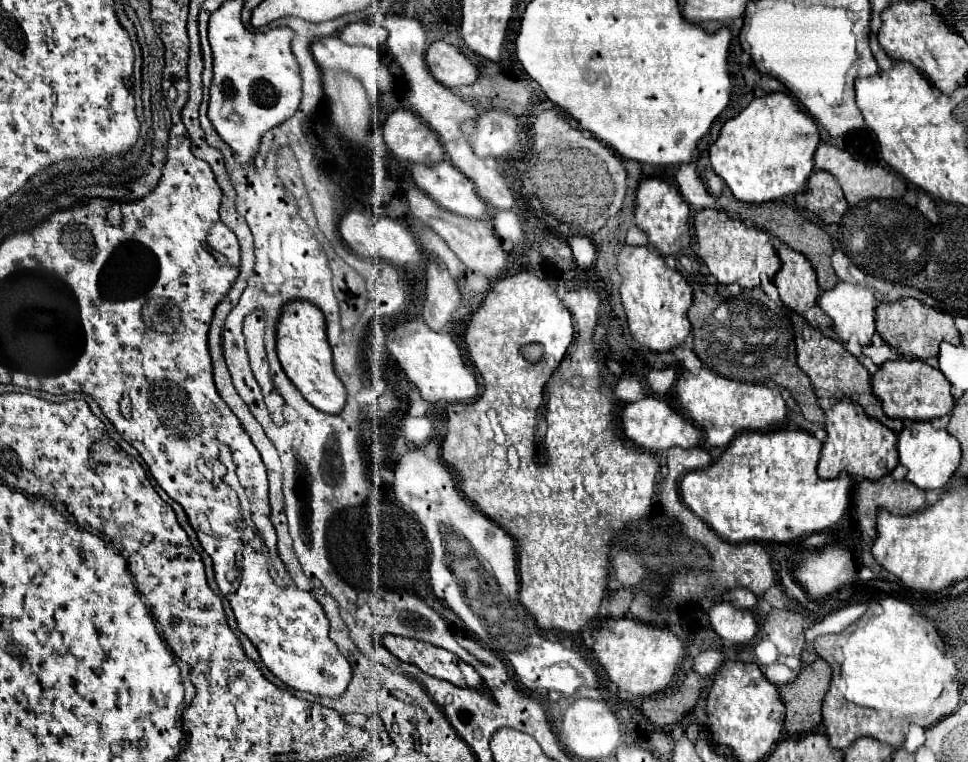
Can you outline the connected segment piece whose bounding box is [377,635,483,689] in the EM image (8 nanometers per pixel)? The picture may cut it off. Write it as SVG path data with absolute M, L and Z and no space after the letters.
M383 635L383 637L377 637L377 641L399 661L417 665L427 675L451 681L459 687L481 689L483 681L477 675L477 671L451 651L439 649L419 639L409 639L399 635Z

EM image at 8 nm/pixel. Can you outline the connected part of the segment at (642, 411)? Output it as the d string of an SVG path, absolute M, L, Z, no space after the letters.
M643 397L639 401L627 403L623 407L621 413L621 423L623 423L623 431L625 435L639 447L651 451L651 453L659 453L671 447L695 447L701 441L701 431L699 427L695 427L691 421L687 421L683 415L679 415L677 411L673 411L665 401L659 401L655 397Z

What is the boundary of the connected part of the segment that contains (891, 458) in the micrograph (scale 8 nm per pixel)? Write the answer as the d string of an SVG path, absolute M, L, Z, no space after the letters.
M837 401L825 413L825 431L827 439L821 449L821 459L817 465L817 473L821 479L835 479L841 471L849 475L859 475L863 479L877 481L895 469L897 461L897 435L881 425L877 419L869 419L861 405L853 401Z

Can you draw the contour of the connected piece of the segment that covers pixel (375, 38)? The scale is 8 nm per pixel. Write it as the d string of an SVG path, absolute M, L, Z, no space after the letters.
M357 21L347 25L345 29L339 31L339 37L349 43L349 45L369 45L369 47L379 47L385 43L385 27L367 23L367 21Z

